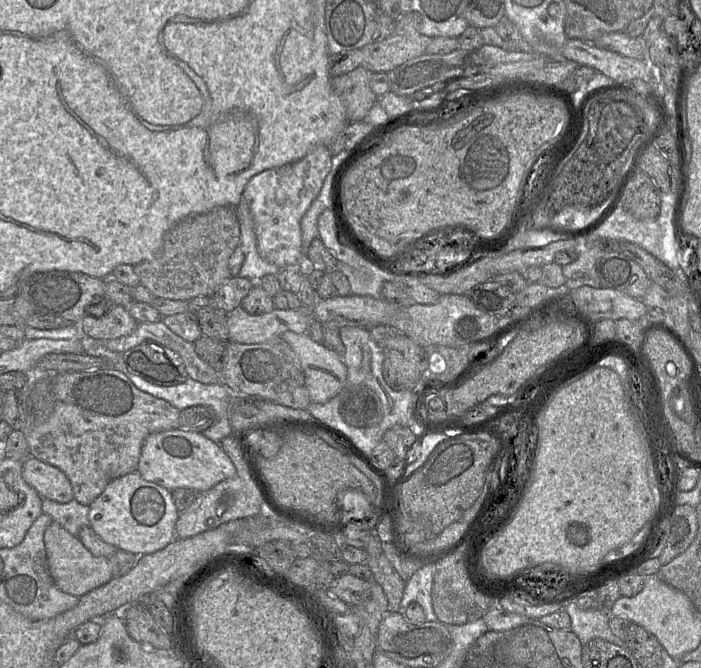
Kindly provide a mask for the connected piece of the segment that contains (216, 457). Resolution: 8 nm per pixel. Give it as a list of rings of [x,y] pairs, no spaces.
[[[172,429],[150,434],[144,441],[137,472],[146,481],[172,491],[190,488],[205,492],[216,484],[236,475],[236,468],[219,444],[202,433],[192,430]]]

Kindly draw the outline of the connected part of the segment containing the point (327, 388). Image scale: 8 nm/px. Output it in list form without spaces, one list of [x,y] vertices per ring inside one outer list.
[[[286,331],[280,337],[289,344],[300,360],[312,403],[326,403],[346,387],[347,367],[342,356],[328,349],[323,343],[313,341],[306,333]]]

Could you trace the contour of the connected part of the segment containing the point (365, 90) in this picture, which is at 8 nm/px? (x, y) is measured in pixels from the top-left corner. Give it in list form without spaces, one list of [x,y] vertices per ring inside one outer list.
[[[359,66],[331,79],[332,89],[344,103],[349,122],[362,121],[377,102],[378,97],[370,87],[372,73]]]

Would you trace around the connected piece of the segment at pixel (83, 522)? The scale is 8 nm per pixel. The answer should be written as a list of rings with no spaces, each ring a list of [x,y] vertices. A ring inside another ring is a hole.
[[[43,498],[42,508],[53,521],[59,523],[74,536],[78,536],[83,527],[89,526],[89,505],[83,505],[75,499],[67,503],[59,503]]]

